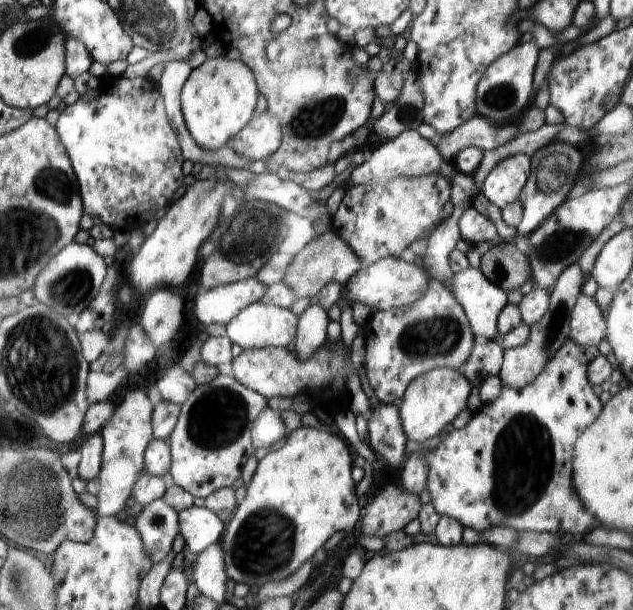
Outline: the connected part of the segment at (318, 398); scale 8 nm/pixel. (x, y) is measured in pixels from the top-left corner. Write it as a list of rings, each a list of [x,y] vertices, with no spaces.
[[[325,339],[325,343],[307,361],[303,361],[296,350],[291,352],[286,347],[245,349],[233,361],[233,377],[267,400],[273,397],[292,397],[297,401],[299,397],[308,397],[312,412],[316,413],[320,409],[334,418],[340,408],[352,409],[353,393],[348,387],[345,365],[349,356],[350,349],[343,340],[329,347]]]

